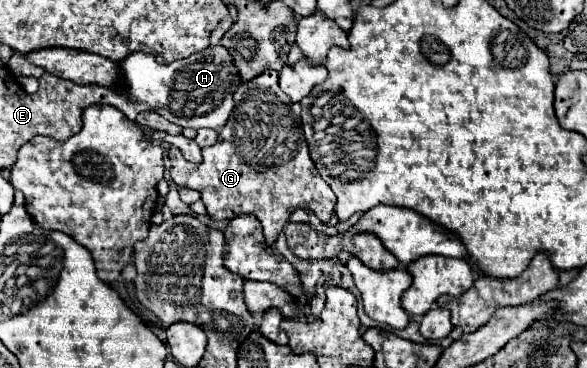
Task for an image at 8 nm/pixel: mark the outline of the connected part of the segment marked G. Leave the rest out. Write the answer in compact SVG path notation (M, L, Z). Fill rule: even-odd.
M266 70L264 74L256 76L254 80L242 82L238 90L234 92L236 106L232 112L232 118L224 126L226 132L220 132L220 138L214 146L204 148L204 162L196 164L190 168L190 162L184 158L178 158L176 168L170 172L170 178L174 184L198 190L202 194L202 202L206 204L208 216L212 220L232 220L242 214L254 214L262 228L264 228L264 238L266 246L272 246L282 232L284 224L288 222L290 214L298 208L314 212L320 222L328 224L332 214L334 214L334 204L336 196L332 188L322 180L318 174L314 162L308 156L308 146L304 140L302 132L302 122L300 122L300 104L294 104L278 86L278 72Z

